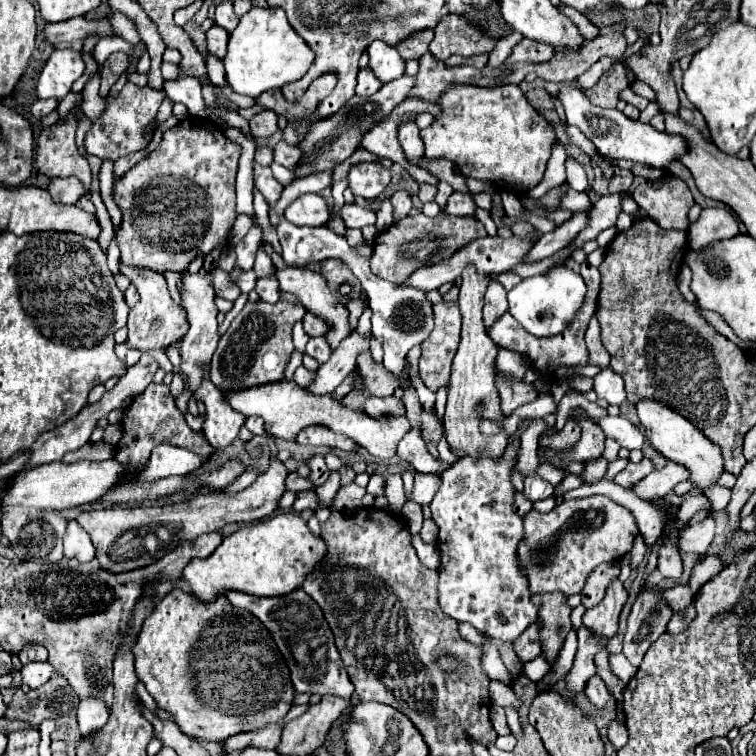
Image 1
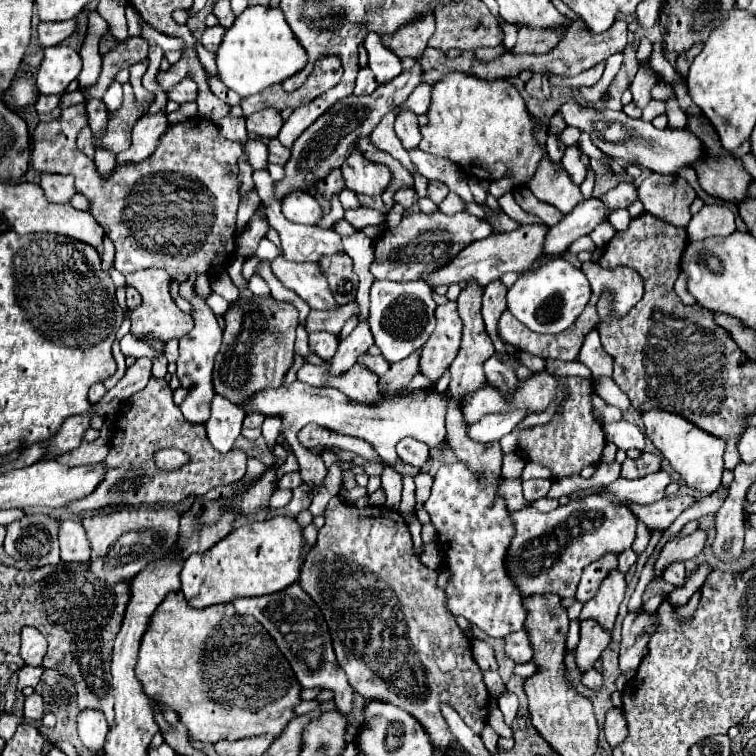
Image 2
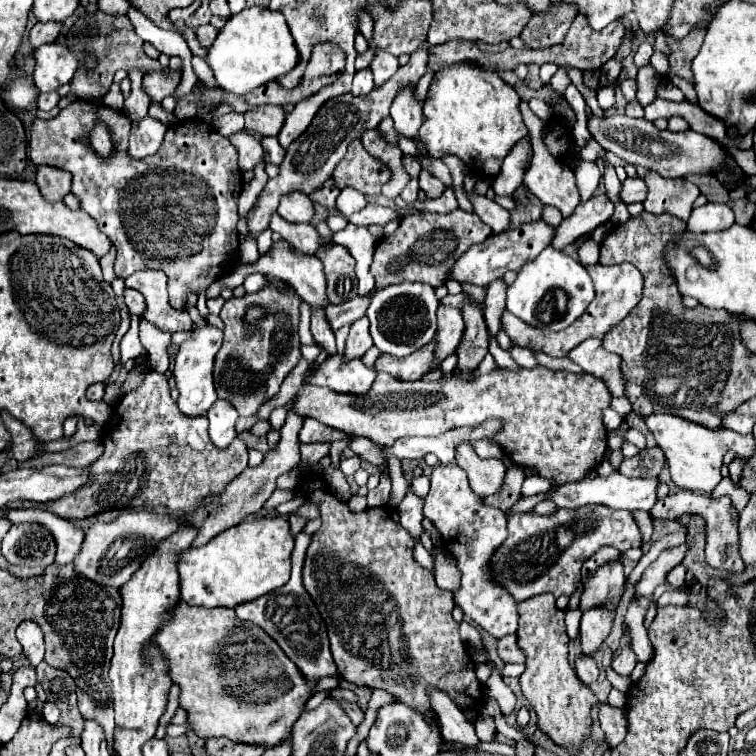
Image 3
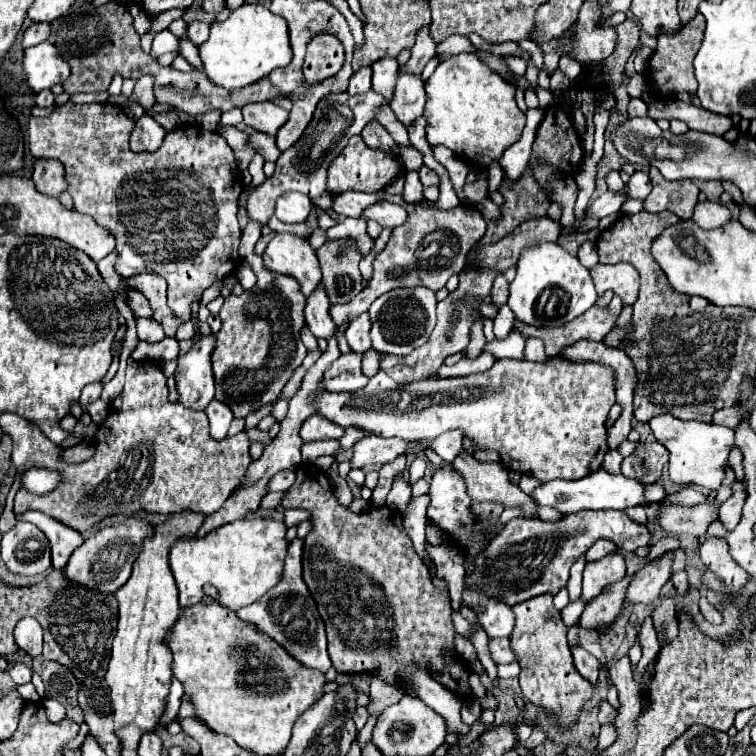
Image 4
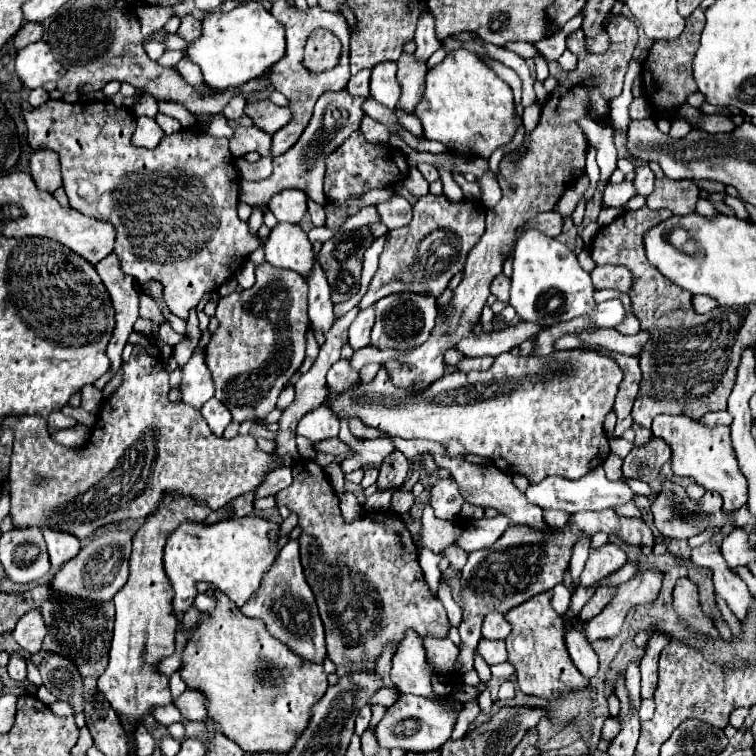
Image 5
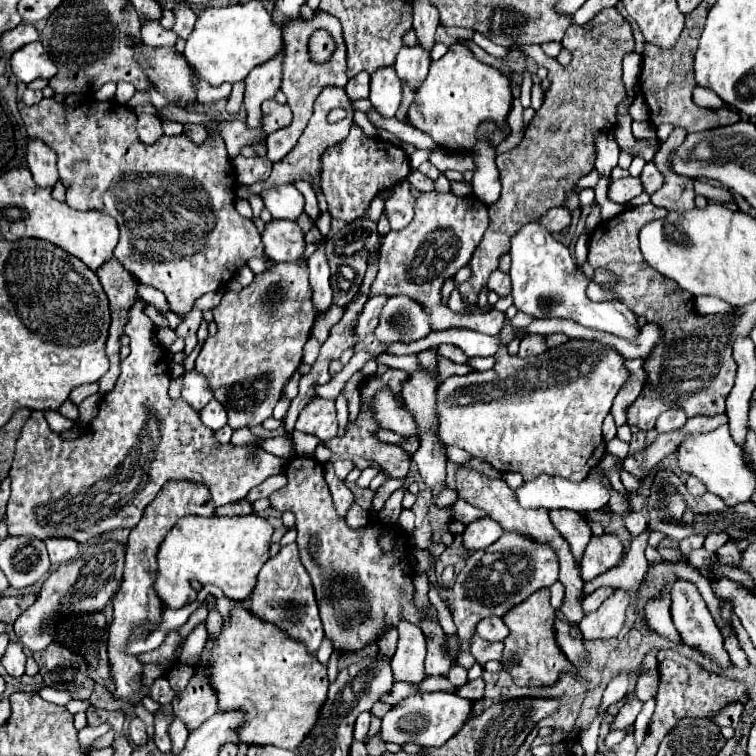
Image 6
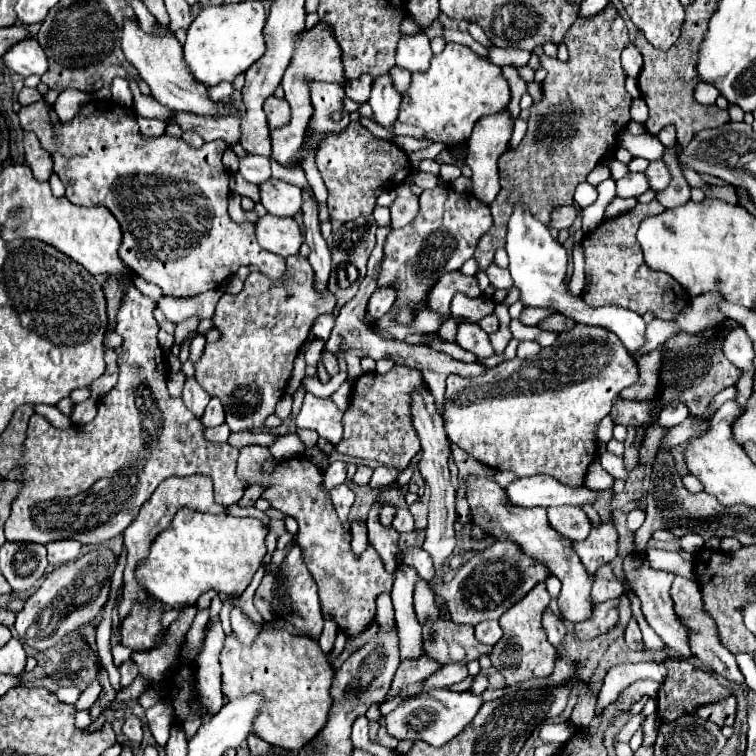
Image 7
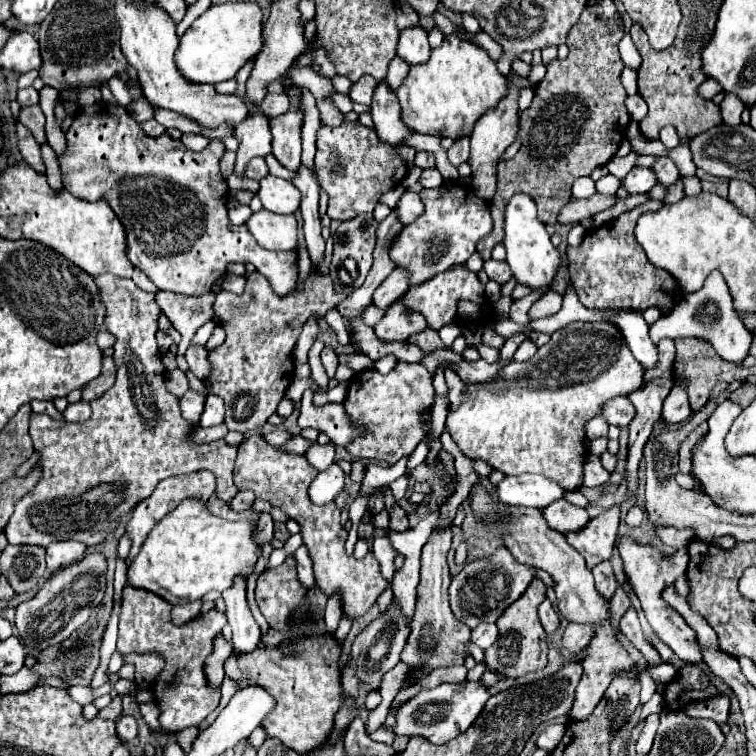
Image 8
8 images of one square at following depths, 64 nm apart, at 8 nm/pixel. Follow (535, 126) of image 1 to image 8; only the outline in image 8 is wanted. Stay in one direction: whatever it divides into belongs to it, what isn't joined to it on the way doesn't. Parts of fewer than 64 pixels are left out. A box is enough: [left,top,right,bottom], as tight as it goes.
[396,36,508,140]

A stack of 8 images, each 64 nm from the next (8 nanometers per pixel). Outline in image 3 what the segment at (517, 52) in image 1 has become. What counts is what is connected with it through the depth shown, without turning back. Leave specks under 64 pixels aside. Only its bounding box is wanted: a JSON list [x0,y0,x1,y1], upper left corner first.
[522,4,576,50]

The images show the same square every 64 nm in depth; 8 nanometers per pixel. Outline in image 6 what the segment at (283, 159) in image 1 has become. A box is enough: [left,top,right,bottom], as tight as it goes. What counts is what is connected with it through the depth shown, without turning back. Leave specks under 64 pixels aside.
[212,120,266,158]

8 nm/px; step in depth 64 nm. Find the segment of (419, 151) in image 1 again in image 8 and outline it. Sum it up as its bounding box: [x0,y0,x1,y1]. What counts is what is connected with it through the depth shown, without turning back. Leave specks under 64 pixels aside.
[398,28,430,66]

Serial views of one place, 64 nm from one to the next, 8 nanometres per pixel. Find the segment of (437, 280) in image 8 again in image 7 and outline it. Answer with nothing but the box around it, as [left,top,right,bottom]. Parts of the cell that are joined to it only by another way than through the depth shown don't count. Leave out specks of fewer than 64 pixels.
[428,272,480,314]

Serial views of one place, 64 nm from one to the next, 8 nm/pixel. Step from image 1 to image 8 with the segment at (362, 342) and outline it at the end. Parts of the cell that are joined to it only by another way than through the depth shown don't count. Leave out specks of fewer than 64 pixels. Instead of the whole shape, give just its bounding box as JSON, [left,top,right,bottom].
[372,270,410,308]

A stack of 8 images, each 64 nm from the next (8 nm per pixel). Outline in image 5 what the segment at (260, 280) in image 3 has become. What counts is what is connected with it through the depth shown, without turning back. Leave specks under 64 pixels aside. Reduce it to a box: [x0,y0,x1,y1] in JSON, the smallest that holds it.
[235,260,255,289]

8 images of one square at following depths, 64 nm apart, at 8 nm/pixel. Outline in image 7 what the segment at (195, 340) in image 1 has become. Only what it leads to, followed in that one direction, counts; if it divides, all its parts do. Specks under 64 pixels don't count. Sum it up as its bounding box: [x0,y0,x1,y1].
[182,378,210,418]

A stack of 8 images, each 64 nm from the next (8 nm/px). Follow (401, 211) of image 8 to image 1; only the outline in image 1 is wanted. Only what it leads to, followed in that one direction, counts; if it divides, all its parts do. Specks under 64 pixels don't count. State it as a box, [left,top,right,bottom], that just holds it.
[340,204,376,228]

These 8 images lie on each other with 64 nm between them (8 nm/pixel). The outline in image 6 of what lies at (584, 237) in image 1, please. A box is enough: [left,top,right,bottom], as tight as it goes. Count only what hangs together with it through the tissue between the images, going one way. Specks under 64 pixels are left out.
[640,162,662,194]

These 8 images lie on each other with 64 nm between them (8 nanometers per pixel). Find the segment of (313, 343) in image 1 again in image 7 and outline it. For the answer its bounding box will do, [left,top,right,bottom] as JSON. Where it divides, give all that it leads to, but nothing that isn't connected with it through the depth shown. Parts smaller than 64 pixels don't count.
[304,192,330,294]

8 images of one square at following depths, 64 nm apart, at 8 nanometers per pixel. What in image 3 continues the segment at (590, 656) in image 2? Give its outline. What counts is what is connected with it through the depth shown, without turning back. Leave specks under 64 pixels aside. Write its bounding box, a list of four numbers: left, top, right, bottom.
[580,608,614,656]

